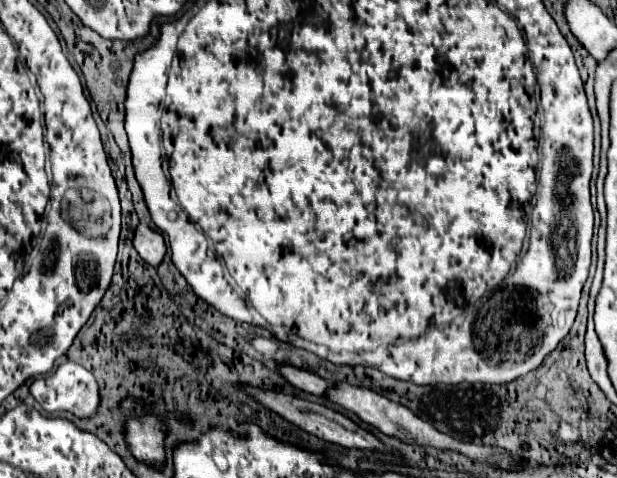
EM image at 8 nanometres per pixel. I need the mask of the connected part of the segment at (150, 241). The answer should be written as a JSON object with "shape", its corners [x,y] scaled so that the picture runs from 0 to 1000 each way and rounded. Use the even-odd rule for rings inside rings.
{"shape":[[[224,471],[220,475],[220,487],[217,487],[217,500],[214,500],[214,513],[217,521],[224,525],[224,533],[246,559],[256,559],[259,546],[266,542],[266,529],[269,529],[269,513],[266,513],[266,496],[243,479],[240,471]]]}

